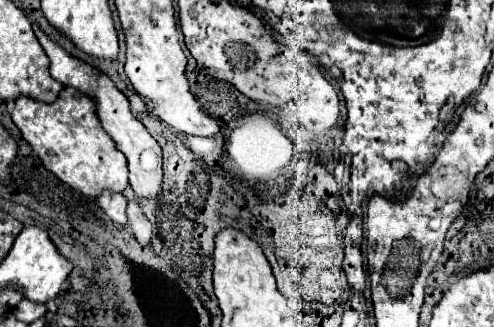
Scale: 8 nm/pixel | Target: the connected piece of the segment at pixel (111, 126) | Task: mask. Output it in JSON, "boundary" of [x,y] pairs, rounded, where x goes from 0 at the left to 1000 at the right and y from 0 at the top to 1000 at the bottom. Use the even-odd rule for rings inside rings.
{"boundary":[[[67,73],[67,92],[91,153],[91,165],[99,171],[99,214],[103,232],[123,251],[128,263],[144,263],[156,269],[160,281],[176,287],[192,318],[196,318],[196,349],[200,349],[200,373],[209,385],[209,398],[225,416],[225,428],[233,434],[233,446],[253,471],[257,502],[261,502],[261,563],[273,581],[273,593],[281,606],[326,606],[330,587],[330,520],[326,520],[326,446],[318,440],[318,428],[298,404],[298,391],[261,343],[261,306],[253,287],[245,287],[233,257],[221,245],[221,232],[196,220],[192,208],[168,196],[164,183],[152,183],[148,171],[140,171],[132,153],[123,153],[111,128],[103,128],[75,73]]]}

